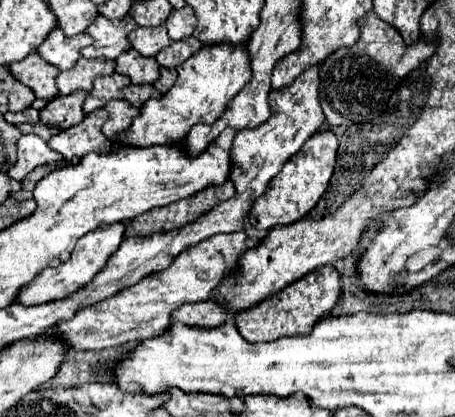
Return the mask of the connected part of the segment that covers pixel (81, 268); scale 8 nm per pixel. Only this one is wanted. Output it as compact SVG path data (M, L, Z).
M116 224L116 228L100 228L100 232L92 232L92 236L84 236L84 240L80 240L80 244L76 244L68 262L40 272L40 276L36 276L30 284L20 288L16 302L24 304L24 306L38 306L38 304L44 304L48 300L60 300L60 298L70 296L78 288L86 286L94 278L94 274L104 268L108 258L120 246L122 238L124 238L124 224Z

